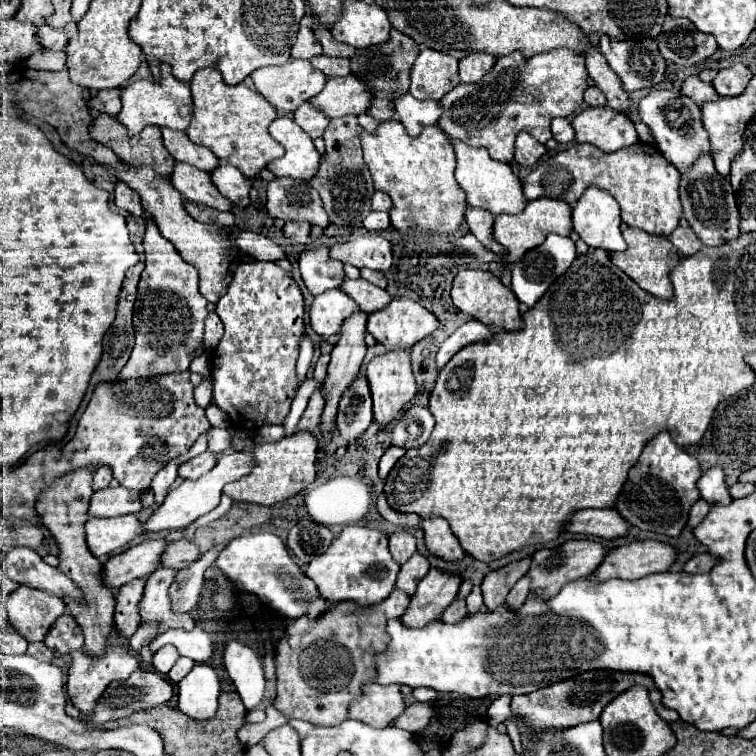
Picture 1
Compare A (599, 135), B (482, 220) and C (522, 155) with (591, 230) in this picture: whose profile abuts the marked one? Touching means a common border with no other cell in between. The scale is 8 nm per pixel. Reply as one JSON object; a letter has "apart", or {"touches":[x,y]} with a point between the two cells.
{"A":"apart","B":"apart","C":"apart"}

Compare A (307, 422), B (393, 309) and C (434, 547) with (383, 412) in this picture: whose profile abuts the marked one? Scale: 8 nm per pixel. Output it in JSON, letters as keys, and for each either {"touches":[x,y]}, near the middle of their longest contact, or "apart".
{"A":"apart","B":{"touches":[398,349]},"C":"apart"}

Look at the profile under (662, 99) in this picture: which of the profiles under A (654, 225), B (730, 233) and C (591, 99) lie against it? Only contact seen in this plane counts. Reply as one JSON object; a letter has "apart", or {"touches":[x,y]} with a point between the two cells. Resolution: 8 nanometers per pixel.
{"A":{"touches":[667,160]},"B":{"touches":[695,162]},"C":"apart"}

